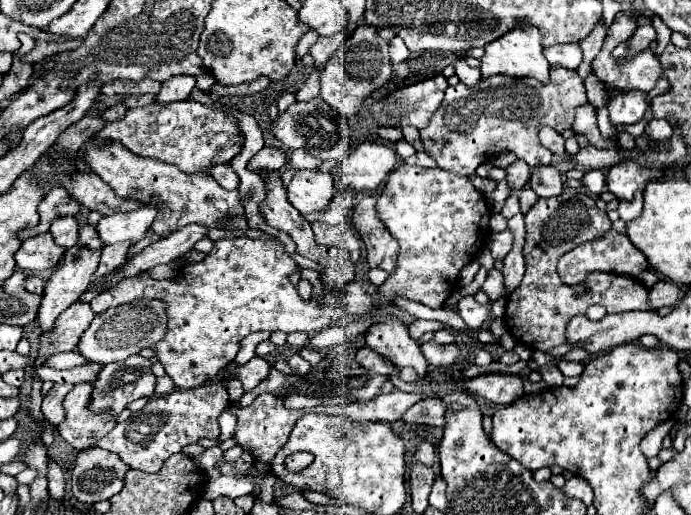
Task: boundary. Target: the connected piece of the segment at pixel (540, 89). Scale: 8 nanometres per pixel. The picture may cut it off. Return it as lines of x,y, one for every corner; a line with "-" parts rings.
551,67
551,81
549,83
539,83
537,79
529,77
489,77
481,79
475,87
467,87
463,83
455,87
447,87
445,99
441,107
435,111
431,117
429,127
421,131
421,139
425,143
427,153
437,161
437,167
443,167
445,171
451,171
455,175
471,175
475,169
487,159
497,155
499,151
513,151
518,159
523,159
529,163
529,167
539,167
539,165
549,165
553,153
545,147
541,147
537,131
539,125
549,125
557,131
572,128
575,119
575,109
581,105
587,105
587,95
583,81
575,69

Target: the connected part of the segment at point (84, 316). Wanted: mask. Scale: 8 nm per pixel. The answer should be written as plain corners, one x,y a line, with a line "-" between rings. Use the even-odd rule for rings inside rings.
73,303
69,309
65,309
59,317
57,323
53,325
51,331
41,335
41,343
39,343
39,355
33,363
33,369
45,365
45,361
61,351
73,351
79,343
79,337
83,335
83,331
89,327
89,323
93,321
93,311
87,303

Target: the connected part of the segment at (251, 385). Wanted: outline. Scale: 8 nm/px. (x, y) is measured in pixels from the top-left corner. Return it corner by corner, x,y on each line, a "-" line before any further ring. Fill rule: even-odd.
253,357
245,367
239,367
237,379
245,385
245,391
251,391
269,375
269,369
271,369
271,365
267,359

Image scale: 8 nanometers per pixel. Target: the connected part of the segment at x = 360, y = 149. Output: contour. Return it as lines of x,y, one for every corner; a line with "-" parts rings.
377,141
359,143
339,164
342,187
357,191
375,191
395,169
397,153
393,147

